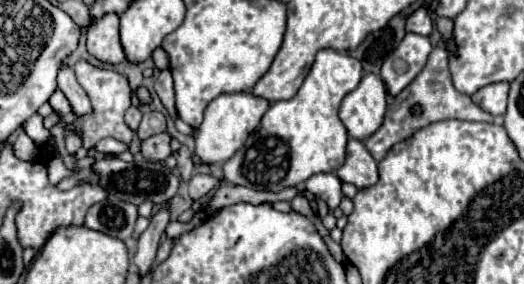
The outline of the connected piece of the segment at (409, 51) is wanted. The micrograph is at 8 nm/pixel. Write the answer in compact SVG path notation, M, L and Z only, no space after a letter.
M406 33L402 43L392 51L392 55L382 63L380 77L386 83L388 95L396 97L406 85L414 81L414 77L426 65L426 59L432 51L428 37Z

